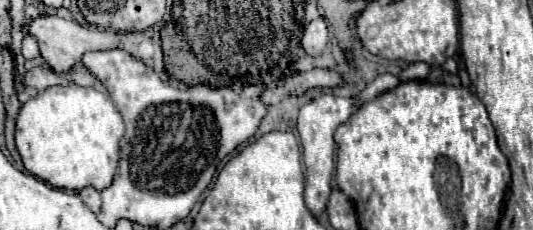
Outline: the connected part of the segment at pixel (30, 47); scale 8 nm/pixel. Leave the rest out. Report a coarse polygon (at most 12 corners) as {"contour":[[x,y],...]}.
{"contour":[[26,34],[22,40],[24,58],[36,58],[36,38]]}

